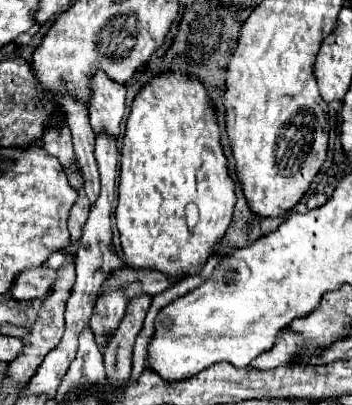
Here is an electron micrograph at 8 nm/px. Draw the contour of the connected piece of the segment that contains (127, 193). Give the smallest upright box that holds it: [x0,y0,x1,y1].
[115,72,235,278]

